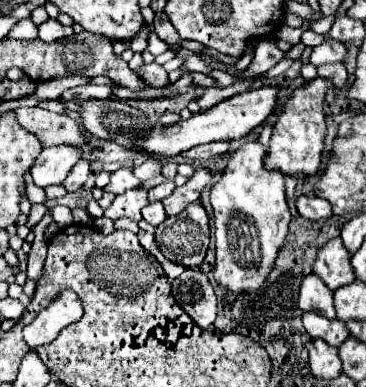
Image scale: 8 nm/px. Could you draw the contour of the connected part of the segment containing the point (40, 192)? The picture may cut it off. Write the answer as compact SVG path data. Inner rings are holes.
M25 173L26 192L31 203L43 203L45 201L45 191L43 188L35 187L35 183L31 181L31 175Z

